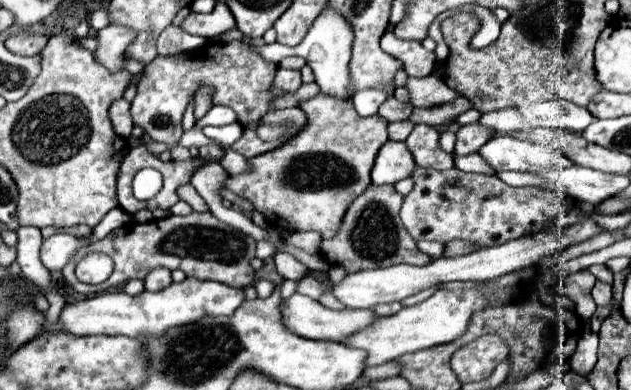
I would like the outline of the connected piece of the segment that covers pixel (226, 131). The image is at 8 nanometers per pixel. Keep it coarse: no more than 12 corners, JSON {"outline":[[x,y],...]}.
{"outline":[[240,124],[222,128],[206,126],[203,133],[222,146],[234,144],[242,136]]}

